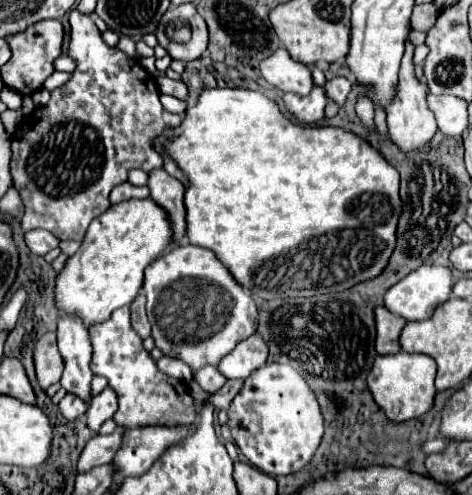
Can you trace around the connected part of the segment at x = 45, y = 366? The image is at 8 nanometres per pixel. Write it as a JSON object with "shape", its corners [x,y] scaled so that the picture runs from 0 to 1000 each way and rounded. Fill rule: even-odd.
{"shape":[[[95,673],[78,693],[70,709],[74,725],[74,754],[87,786],[100,786],[112,774],[125,774],[133,754],[133,725],[121,709],[117,673]]]}

